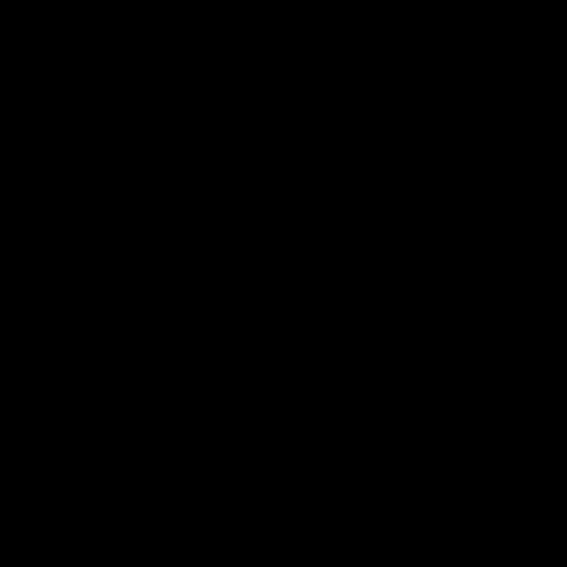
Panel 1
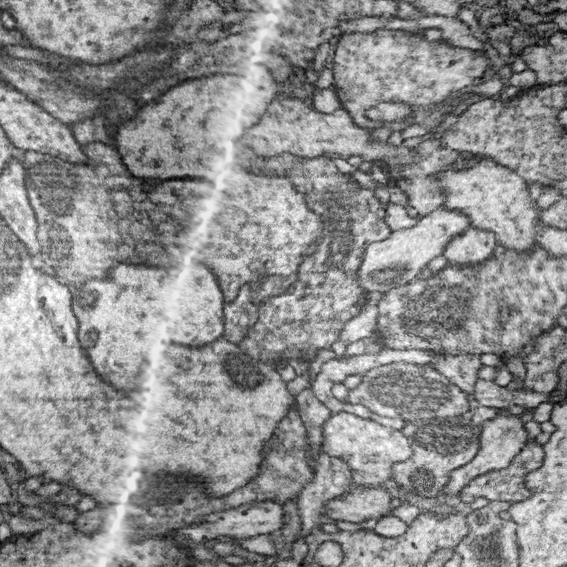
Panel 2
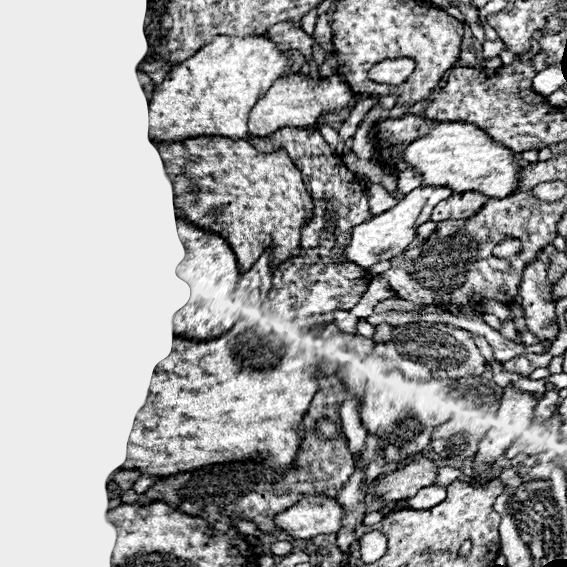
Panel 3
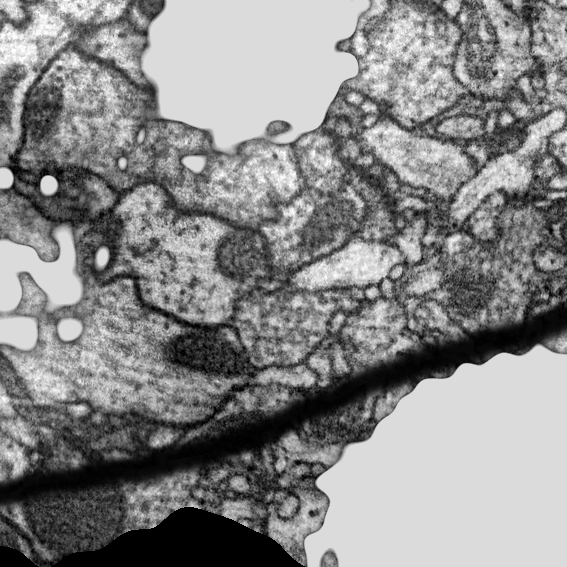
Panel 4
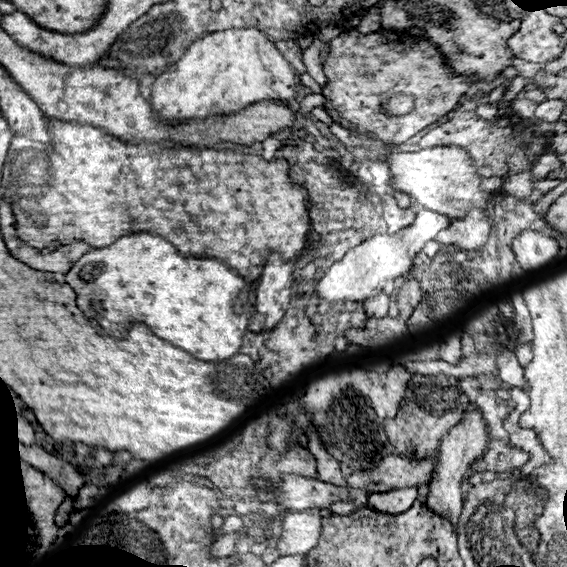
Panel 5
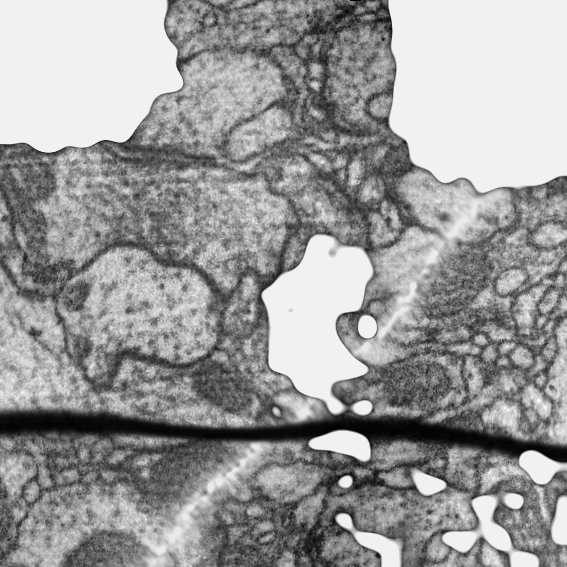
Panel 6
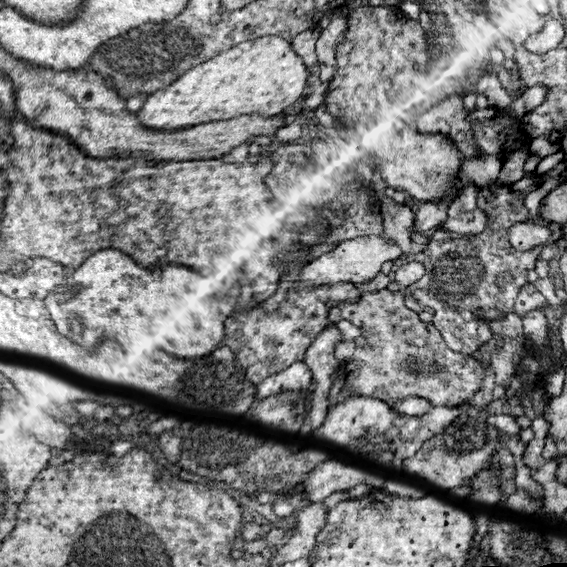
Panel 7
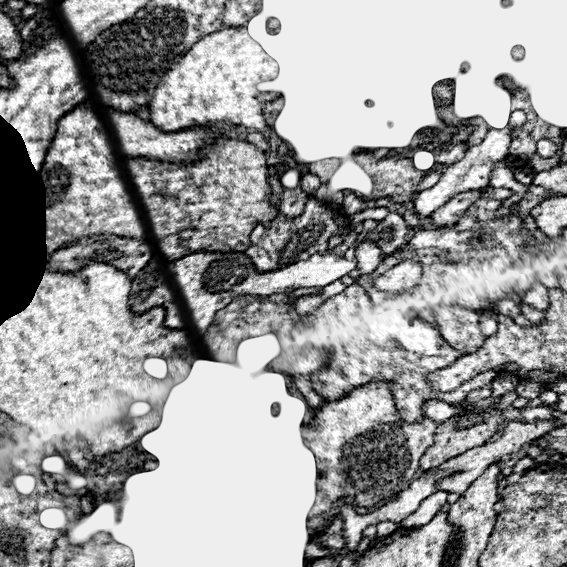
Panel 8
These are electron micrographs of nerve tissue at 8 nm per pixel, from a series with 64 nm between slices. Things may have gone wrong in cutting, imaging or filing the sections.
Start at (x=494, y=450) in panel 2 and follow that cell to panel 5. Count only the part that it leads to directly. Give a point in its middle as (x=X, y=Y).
(x=445, y=494)

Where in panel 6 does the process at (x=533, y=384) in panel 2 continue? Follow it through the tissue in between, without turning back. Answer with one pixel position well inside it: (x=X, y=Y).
(x=524, y=310)

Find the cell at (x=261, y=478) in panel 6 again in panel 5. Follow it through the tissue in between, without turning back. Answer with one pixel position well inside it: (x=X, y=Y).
(x=300, y=492)

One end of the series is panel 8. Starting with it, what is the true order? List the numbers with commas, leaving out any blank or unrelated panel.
8, 4, 7, 5, 6, 3, 2

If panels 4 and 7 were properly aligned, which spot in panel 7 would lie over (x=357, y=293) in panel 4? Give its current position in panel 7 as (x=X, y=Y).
(x=351, y=282)

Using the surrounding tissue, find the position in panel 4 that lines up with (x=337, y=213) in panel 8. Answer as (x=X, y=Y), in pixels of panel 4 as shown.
(x=376, y=193)

